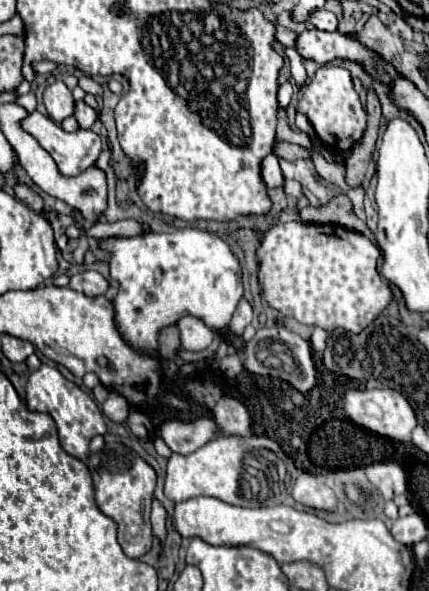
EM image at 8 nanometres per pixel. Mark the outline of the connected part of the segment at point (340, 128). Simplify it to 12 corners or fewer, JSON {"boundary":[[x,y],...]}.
{"boundary":[[322,66],[300,88],[308,116],[332,154],[350,150],[366,112],[348,70]]}

